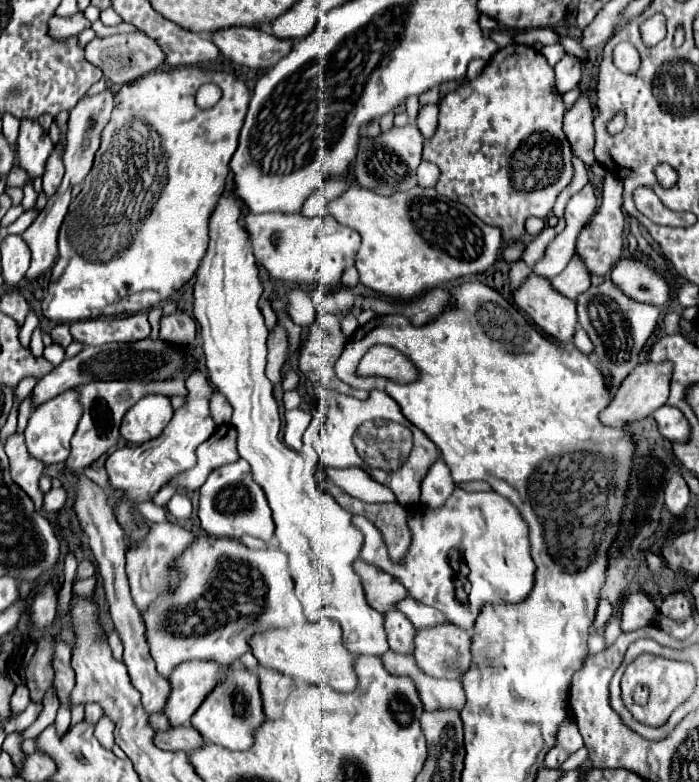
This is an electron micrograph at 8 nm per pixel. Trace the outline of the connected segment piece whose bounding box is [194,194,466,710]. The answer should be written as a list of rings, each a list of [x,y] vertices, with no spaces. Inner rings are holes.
[[[222,194],[210,216],[208,252],[196,272],[194,318],[202,332],[208,378],[234,408],[232,424],[238,432],[240,458],[250,462],[254,480],[266,492],[276,524],[274,536],[280,550],[286,552],[290,560],[290,574],[296,584],[295,595],[292,578],[286,574],[286,580],[290,578],[292,584],[290,586],[286,582],[284,586],[286,610],[284,614],[270,614],[269,629],[336,618],[342,626],[342,642],[346,650],[354,656],[384,654],[382,664],[390,674],[408,674],[414,678],[426,710],[462,710],[466,698],[460,680],[430,678],[416,666],[410,654],[394,654],[388,650],[390,646],[386,642],[384,618],[368,606],[360,578],[352,570],[352,562],[358,560],[362,548],[362,534],[350,522],[352,514],[340,508],[328,492],[317,487],[317,483],[302,480],[302,456],[278,438],[278,402],[274,398],[274,384],[264,374],[268,328],[264,326],[264,318],[258,308],[260,296],[262,284],[258,278],[258,264],[252,254],[252,242],[248,242],[248,230],[244,230],[240,200]],[[306,486],[307,491],[304,490]],[[308,493],[317,493],[317,496]],[[296,596],[300,603],[297,603]]]

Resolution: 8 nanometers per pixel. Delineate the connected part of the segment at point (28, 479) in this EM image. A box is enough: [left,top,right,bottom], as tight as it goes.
[4,434,44,510]

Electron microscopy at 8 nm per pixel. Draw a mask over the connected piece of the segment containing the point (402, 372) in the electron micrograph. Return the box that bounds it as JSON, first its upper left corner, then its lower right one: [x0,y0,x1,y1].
[358,346,420,382]

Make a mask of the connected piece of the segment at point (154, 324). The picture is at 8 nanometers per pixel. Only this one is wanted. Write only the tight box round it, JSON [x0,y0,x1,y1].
[148,306,162,339]

